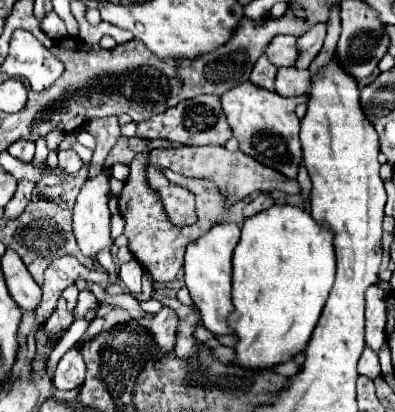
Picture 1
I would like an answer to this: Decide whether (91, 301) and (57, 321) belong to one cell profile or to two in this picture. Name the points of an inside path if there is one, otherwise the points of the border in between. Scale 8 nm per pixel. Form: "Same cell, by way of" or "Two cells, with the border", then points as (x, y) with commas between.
Two cells, with the border (75, 319), (75, 317), (73, 316), (73, 312), (75, 306), (77, 305), (78, 295), (80, 294), (80, 287)

